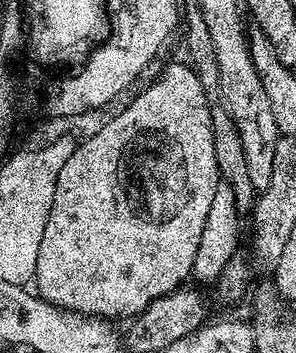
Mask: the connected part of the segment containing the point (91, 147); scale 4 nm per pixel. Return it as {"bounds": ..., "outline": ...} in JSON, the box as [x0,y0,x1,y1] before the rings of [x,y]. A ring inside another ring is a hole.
{"bounds":[34,64,222,319],"outline":[[[191,64],[168,65],[156,81],[152,81],[117,117],[112,117],[93,137],[81,140],[76,146],[74,155],[66,159],[58,183],[54,187],[54,203],[50,207],[50,215],[46,219],[46,231],[42,231],[42,247],[38,247],[38,267],[34,278],[39,296],[58,308],[70,312],[83,313],[85,317],[99,319],[115,319],[125,317],[131,319],[143,312],[148,304],[159,297],[165,297],[185,284],[184,280],[192,277],[194,255],[198,255],[198,243],[202,239],[202,230],[206,228],[206,218],[210,207],[214,204],[214,191],[222,184],[218,171],[218,159],[214,155],[214,135],[212,134],[212,110],[208,105],[209,94],[205,93],[198,75]]]}

